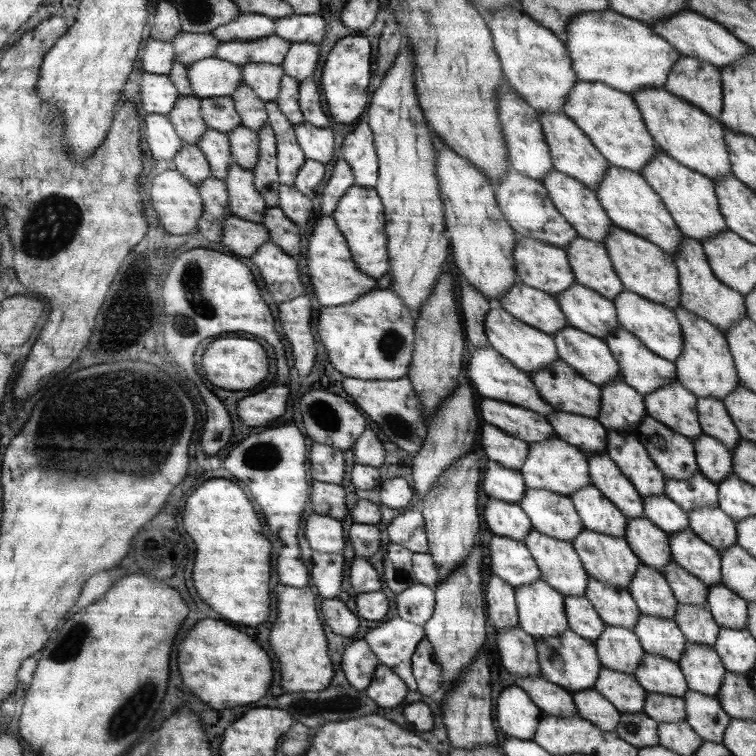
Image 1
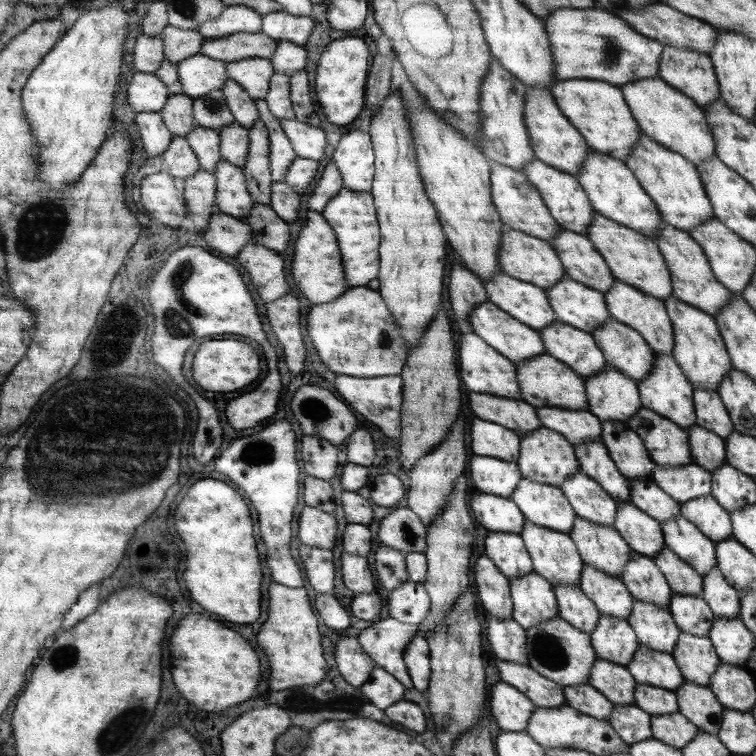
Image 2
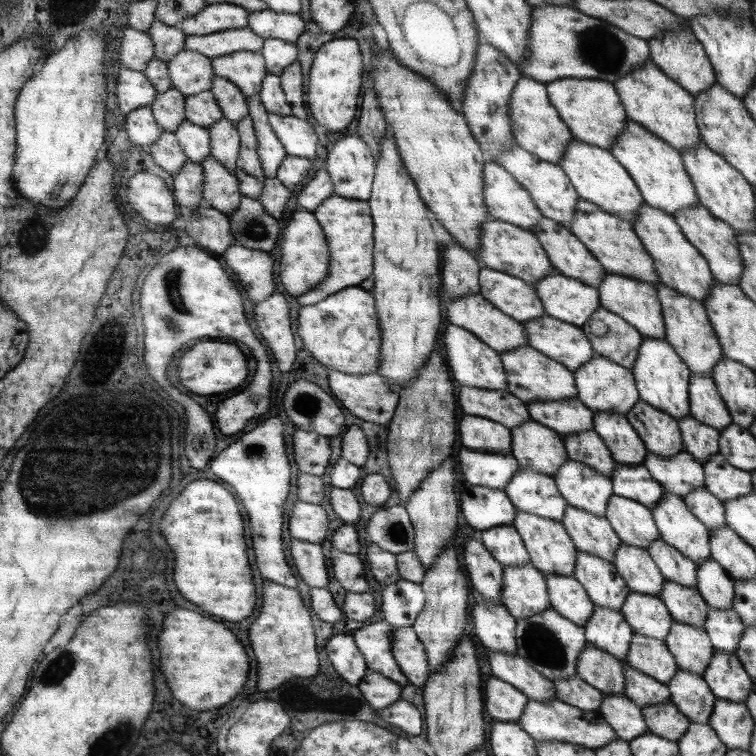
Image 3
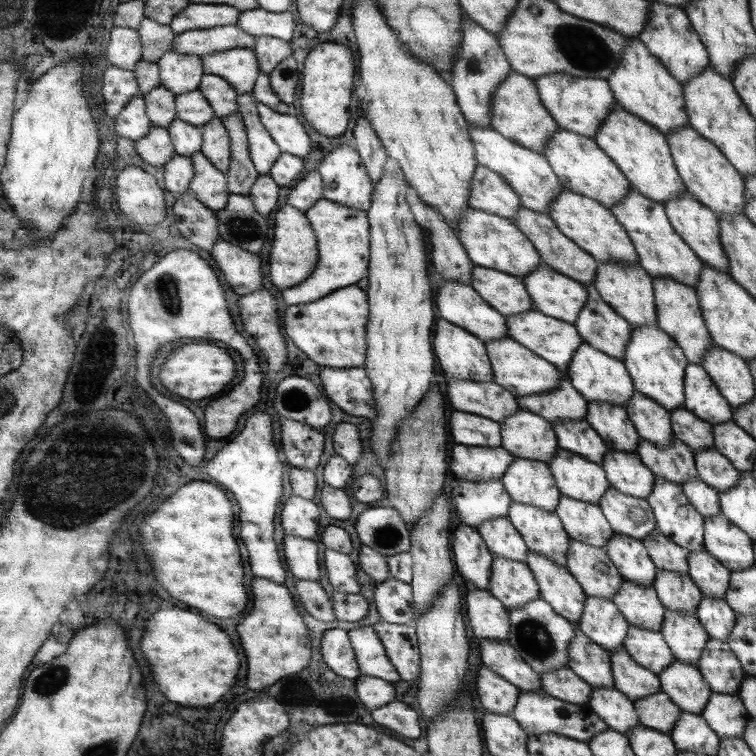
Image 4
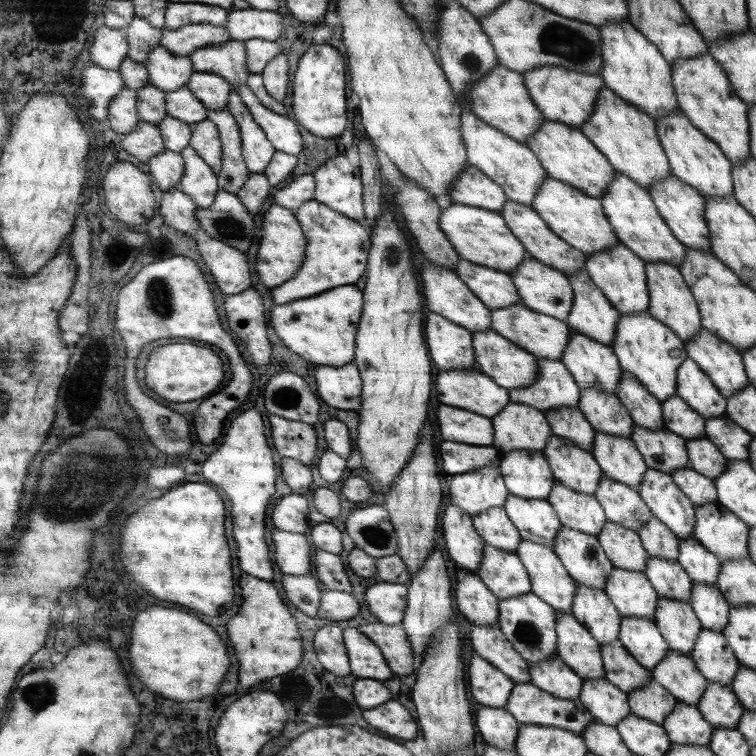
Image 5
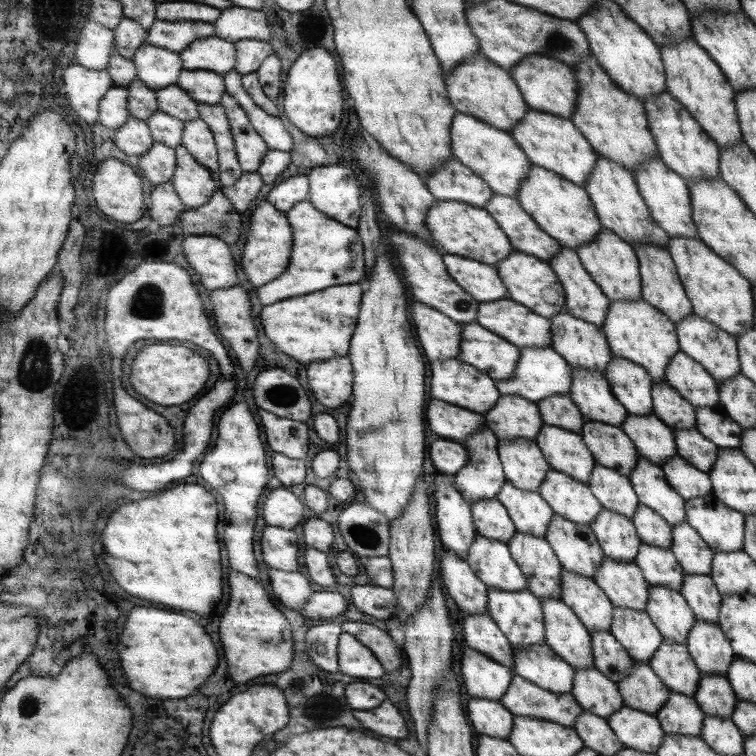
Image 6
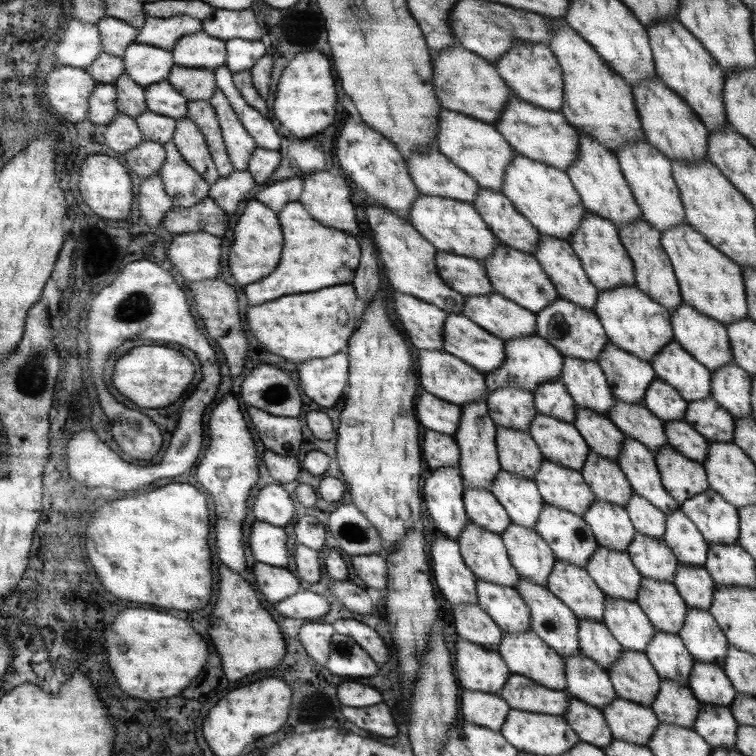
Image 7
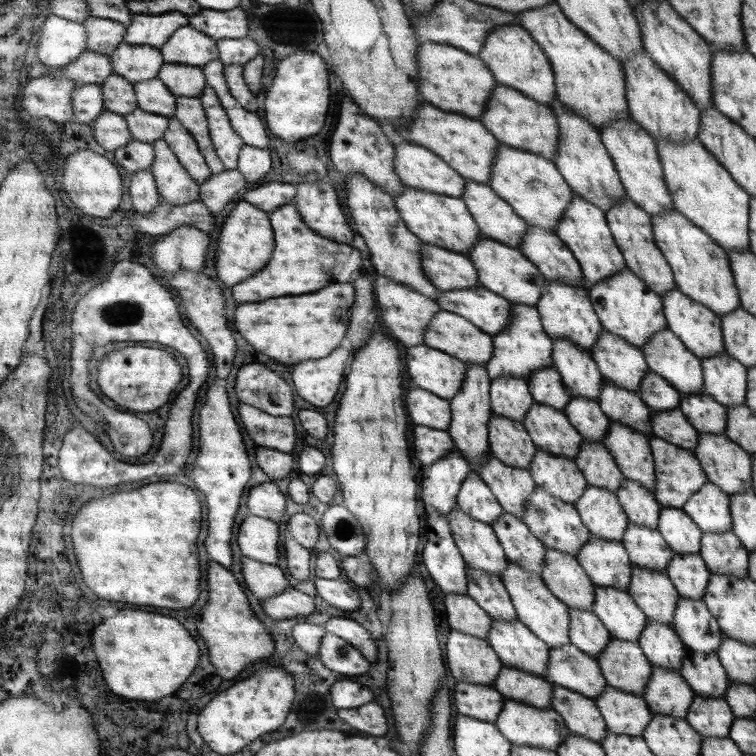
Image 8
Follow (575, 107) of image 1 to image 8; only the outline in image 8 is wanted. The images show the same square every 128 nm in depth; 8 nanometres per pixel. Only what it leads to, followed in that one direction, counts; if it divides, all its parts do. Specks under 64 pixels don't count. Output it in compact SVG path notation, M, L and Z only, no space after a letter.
M506 23L494 27L486 37L484 49L478 55L487 63L500 85L519 90L528 98L548 106L557 98L555 72L552 70L551 60L544 54L543 47L522 25Z

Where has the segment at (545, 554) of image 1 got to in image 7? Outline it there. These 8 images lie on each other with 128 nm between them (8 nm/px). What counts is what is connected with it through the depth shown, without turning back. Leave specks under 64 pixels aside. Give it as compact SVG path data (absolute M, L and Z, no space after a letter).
M502 468L492 483L491 493L503 503L512 523L536 528L545 501L535 479L520 478Z

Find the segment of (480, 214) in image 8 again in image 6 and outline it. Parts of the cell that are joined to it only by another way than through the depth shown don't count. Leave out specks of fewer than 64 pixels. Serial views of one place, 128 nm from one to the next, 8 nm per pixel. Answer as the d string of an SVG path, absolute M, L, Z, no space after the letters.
M494 194L485 209L500 224L516 251L535 255L548 263L560 251L562 246L520 206L517 198Z

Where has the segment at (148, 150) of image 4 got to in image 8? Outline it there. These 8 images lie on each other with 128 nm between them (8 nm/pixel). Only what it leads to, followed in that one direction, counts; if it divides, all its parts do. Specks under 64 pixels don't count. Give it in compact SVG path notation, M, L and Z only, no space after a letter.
M106 110L102 111L96 121L91 124L94 127L96 142L108 152L124 147L134 139L127 125L128 122L124 115Z

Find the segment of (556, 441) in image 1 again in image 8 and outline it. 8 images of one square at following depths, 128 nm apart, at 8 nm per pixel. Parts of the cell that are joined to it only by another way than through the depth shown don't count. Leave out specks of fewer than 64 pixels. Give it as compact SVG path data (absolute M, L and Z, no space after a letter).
M500 376L491 380L491 411L514 421L523 421L536 402L526 379Z

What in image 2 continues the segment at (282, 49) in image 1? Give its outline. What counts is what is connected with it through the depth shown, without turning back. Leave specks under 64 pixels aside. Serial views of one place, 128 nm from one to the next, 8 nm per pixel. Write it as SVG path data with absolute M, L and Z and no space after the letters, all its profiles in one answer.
M243 32L222 38L204 39L200 54L228 63L252 57L271 59L277 48L278 41L262 32Z

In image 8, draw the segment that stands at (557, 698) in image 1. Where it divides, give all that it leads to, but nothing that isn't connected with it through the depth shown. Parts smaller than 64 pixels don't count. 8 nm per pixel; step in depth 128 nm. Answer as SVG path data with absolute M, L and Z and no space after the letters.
M445 594L444 608L451 629L488 640L493 619L475 599L468 594Z

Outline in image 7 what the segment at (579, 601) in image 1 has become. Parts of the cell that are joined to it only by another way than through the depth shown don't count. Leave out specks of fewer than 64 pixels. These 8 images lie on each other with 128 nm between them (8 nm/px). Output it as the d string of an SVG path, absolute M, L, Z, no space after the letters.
M514 523L508 525L502 538L519 576L547 587L557 560L550 544L535 529Z

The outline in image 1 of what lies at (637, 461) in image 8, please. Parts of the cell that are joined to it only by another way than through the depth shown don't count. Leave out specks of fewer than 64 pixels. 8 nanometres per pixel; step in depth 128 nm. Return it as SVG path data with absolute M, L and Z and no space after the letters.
M689 526L670 534L670 542L672 559L684 570L696 575L709 588L723 582L722 554Z

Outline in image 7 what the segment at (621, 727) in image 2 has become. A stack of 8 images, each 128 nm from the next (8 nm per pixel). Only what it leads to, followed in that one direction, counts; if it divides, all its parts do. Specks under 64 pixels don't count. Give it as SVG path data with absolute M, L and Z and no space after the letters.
M578 652L563 657L567 671L566 692L601 711L616 699L611 676L594 659Z

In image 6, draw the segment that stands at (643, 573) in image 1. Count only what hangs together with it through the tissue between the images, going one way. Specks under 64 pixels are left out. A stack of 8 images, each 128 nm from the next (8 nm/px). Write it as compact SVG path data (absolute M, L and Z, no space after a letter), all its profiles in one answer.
M603 508L590 527L608 558L623 563L636 560L643 542L632 519Z

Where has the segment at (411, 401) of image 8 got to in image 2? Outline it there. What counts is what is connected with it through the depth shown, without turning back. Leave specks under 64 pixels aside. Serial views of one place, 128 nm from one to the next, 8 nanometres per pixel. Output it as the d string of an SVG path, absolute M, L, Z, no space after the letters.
M480 418L470 421L470 446L473 455L498 458L505 462L519 462L520 441L516 431L486 422Z

